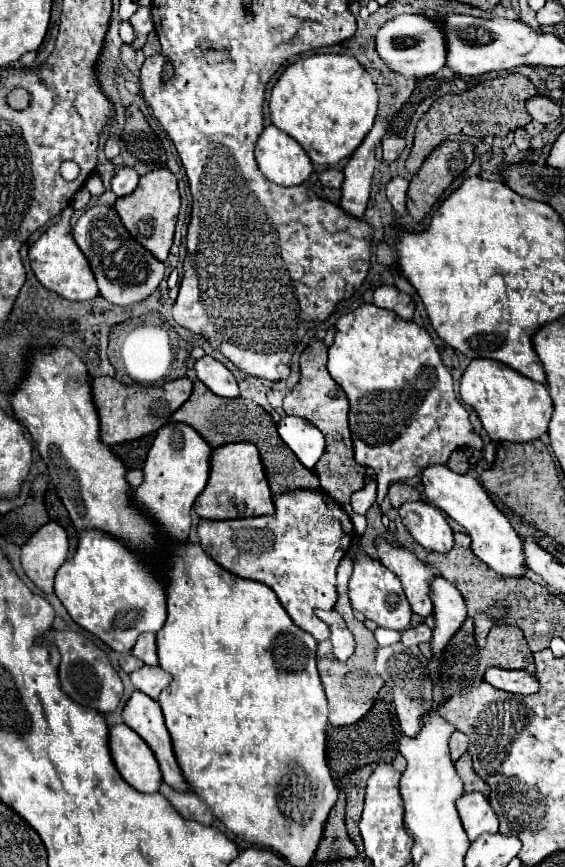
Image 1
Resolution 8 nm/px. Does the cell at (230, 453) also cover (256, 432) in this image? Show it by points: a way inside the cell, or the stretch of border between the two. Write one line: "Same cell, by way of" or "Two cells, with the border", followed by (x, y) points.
Two cells, with the border (213, 450), (226, 445), (226, 443), (248, 442), (256, 445), (268, 485), (273, 494)

